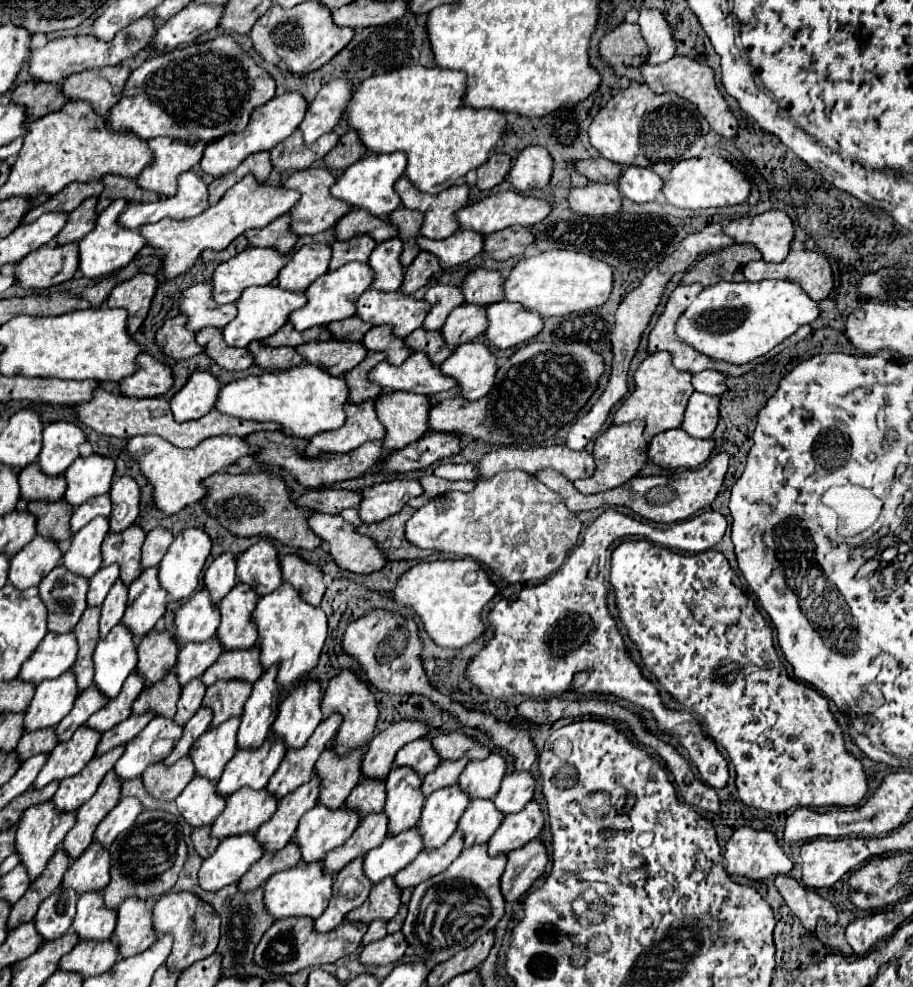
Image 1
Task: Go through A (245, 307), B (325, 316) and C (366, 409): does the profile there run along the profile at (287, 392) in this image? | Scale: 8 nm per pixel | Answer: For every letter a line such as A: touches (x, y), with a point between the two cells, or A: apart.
A: apart
B: apart
C: touches (333, 428)

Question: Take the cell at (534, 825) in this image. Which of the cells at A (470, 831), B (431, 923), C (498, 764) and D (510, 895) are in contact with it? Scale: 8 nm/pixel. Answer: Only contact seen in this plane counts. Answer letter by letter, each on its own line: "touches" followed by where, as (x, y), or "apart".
A: touches (495, 830)
B: touches (493, 855)
C: apart
D: touches (523, 846)

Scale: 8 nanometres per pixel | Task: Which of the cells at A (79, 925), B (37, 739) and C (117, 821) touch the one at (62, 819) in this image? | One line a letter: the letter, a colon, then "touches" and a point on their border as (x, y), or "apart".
A: apart
B: apart
C: apart

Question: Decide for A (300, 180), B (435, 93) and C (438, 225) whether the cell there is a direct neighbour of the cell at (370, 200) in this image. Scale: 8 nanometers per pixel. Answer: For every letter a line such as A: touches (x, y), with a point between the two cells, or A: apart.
A: touches (338, 198)
B: touches (393, 152)
C: touches (396, 191)

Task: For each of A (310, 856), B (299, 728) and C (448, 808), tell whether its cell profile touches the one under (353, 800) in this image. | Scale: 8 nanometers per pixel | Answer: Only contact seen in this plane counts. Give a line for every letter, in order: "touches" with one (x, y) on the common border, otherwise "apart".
A: touches (353, 811)
B: apart
C: apart

